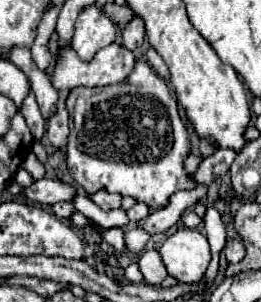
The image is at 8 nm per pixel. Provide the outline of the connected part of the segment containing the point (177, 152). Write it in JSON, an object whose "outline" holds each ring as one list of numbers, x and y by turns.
{"outline":[[137,58,133,72,115,86,71,90,67,110,71,118,67,168,89,196,99,190,117,192,157,210,169,204,173,192,197,188,183,164,191,154,191,140,179,116,177,100,145,60]]}

